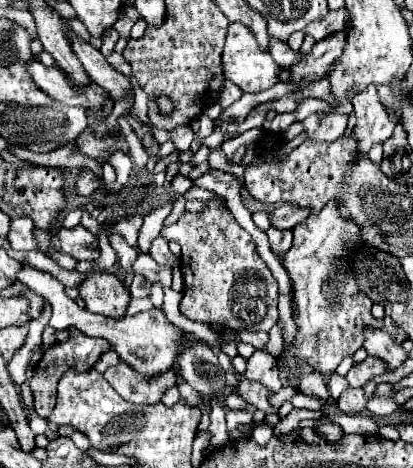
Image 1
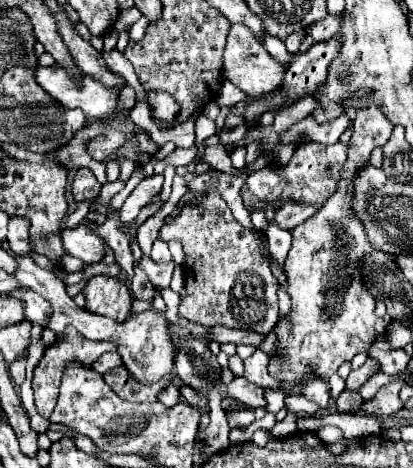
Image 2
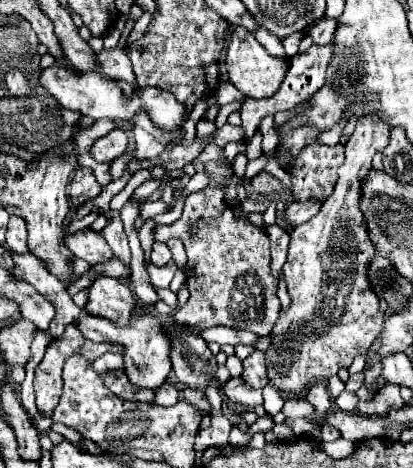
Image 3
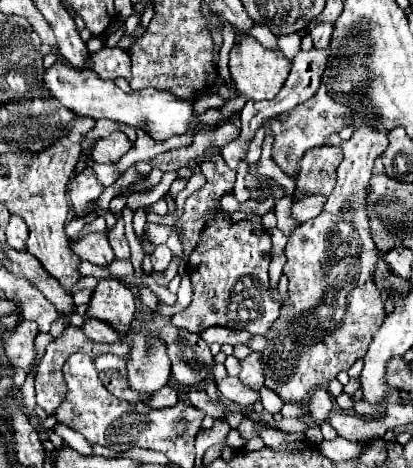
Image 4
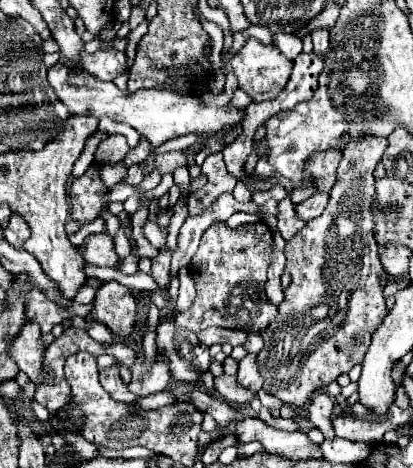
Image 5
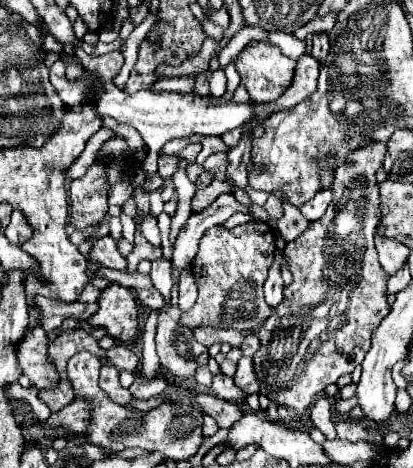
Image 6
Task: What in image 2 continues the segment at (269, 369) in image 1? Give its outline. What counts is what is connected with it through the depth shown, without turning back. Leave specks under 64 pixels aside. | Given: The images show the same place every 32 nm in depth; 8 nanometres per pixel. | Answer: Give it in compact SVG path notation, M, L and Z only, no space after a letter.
M256 350L250 358L244 360L244 378L262 386L262 388L272 388L272 390L278 390L276 388L276 378L268 372L268 360L270 356L262 350Z

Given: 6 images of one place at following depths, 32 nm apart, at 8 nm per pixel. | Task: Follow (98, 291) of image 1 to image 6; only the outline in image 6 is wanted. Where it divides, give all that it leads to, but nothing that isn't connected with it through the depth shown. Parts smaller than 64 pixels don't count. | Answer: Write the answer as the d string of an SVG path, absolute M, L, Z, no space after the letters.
M110 284L100 292L98 304L96 316L88 320L90 326L104 326L106 332L120 342L130 342L138 336L138 306L128 288Z

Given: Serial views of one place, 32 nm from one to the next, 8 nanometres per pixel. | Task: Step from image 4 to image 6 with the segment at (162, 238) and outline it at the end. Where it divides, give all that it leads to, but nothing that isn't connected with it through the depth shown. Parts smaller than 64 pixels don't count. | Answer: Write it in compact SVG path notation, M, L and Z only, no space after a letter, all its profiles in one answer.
M148 214L146 218L140 220L140 230L144 234L144 238L154 246L160 246L160 230L158 224L156 224L156 216Z

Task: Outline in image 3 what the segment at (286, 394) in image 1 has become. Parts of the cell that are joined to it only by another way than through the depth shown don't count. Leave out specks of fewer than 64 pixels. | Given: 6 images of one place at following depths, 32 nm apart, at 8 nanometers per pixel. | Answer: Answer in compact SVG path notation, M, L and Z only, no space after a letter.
M264 386L262 388L262 396L264 396L264 410L268 412L268 414L278 414L280 410L282 410L282 406L284 406L284 398L276 392L276 388L272 388L272 386Z

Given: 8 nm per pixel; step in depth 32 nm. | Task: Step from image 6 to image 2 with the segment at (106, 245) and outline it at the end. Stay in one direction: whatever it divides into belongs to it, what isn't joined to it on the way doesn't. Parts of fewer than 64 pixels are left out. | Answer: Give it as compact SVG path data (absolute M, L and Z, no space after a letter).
M76 226L76 228L64 228L64 232L60 232L62 238L62 246L68 254L94 264L100 262L104 256L104 242L100 236L96 236L90 228L86 226Z

